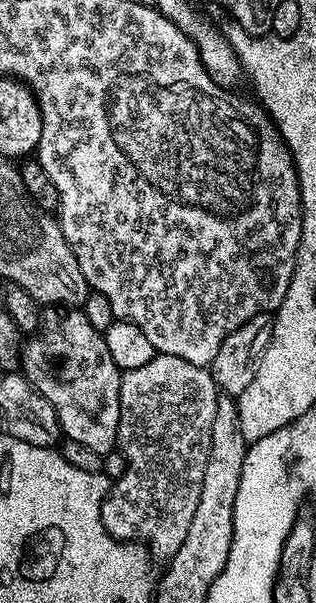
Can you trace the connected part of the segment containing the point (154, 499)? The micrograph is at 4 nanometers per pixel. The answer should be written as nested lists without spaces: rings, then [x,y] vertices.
[[[155,353],[154,358],[148,360],[148,364],[123,373],[120,384],[120,424],[118,425],[116,446],[126,458],[126,470],[122,478],[113,483],[109,495],[102,502],[102,523],[107,534],[119,540],[137,540],[148,547],[155,559],[162,558],[162,560],[170,559],[176,552],[176,548],[180,548],[180,544],[184,544],[184,536],[188,536],[188,524],[192,524],[192,515],[196,512],[196,504],[200,504],[200,484],[204,484],[204,468],[208,464],[208,452],[212,440],[212,420],[216,417],[219,393],[214,377],[207,367],[197,366],[188,360],[167,354]]]

